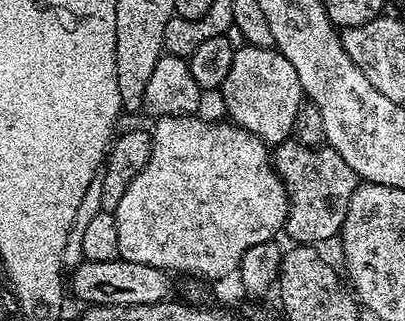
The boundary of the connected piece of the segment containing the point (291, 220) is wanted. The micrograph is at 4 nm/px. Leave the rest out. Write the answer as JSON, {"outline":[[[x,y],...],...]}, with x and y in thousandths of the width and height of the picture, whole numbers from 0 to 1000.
{"outline":[[[721,427],[704,442],[686,449],[674,470],[674,505],[679,536],[699,561],[699,579],[709,586],[709,692],[704,698],[704,732],[711,732],[728,763],[798,763],[805,745],[817,745],[840,729],[847,717],[847,692],[862,651],[862,626],[872,601],[884,589],[891,567],[884,545],[852,514],[842,477],[832,477],[805,452],[785,458],[758,458],[741,445],[733,430]]]}

